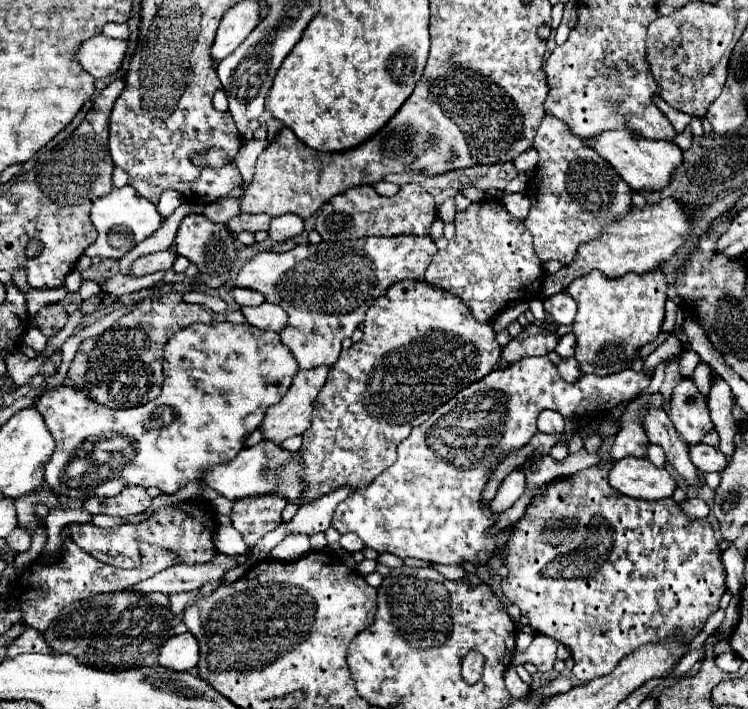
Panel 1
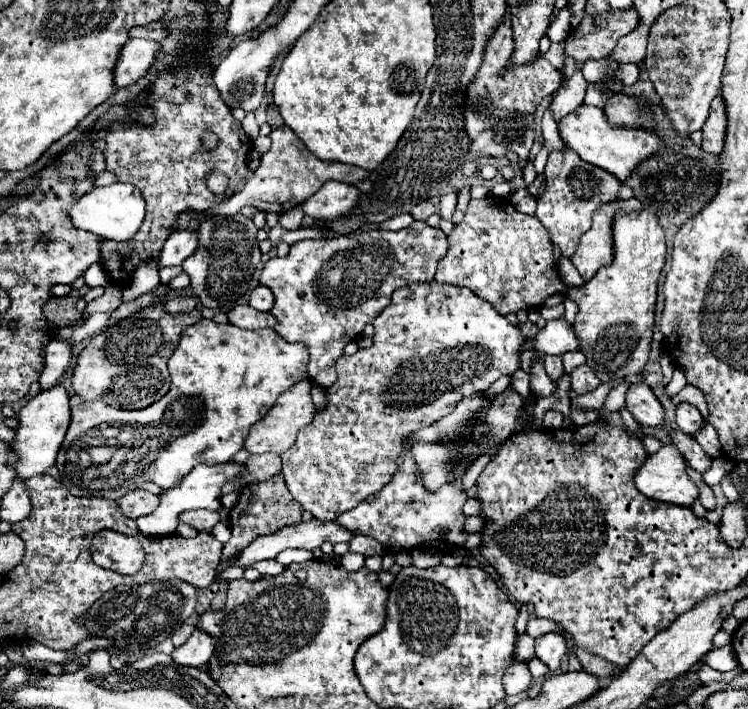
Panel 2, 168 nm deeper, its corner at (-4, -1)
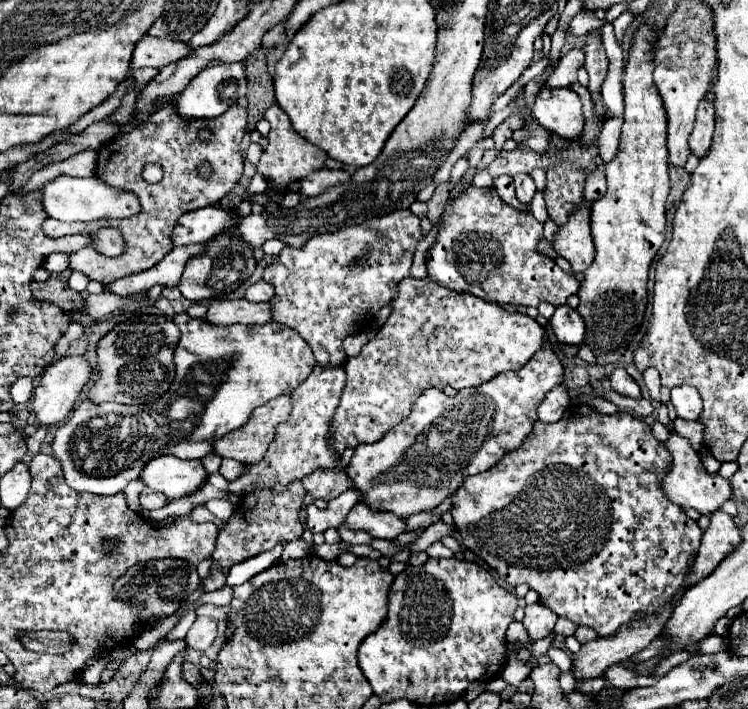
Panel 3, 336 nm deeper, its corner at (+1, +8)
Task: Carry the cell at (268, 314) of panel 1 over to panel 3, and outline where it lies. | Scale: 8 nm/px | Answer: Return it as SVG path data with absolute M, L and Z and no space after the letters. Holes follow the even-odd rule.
M216 300L208 306L204 318L212 326L230 326L230 324L266 324L272 320L272 306L254 304L248 300Z

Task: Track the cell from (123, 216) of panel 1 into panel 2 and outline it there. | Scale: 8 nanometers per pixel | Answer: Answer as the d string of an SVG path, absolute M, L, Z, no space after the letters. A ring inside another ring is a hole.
M115 183L109 187L95 187L89 193L85 193L73 207L71 207L71 221L75 227L83 231L97 233L103 239L111 241L129 241L139 227L143 225L145 219L145 201L143 195L135 185L129 183Z

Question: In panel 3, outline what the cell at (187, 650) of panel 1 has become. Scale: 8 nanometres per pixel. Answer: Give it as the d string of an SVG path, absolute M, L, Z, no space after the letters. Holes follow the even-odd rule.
M198 616L186 636L188 648L204 652L208 646L212 646L216 638L216 628L218 628L218 620L208 618L208 616Z

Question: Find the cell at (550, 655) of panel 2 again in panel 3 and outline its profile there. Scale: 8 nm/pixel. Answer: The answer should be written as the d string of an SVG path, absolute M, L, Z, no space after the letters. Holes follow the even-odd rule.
M540 602L526 604L524 612L526 612L526 616L524 616L522 624L528 630L532 640L544 638L548 632L554 630L554 624L556 624L558 616L550 608L546 608L544 604L540 604Z

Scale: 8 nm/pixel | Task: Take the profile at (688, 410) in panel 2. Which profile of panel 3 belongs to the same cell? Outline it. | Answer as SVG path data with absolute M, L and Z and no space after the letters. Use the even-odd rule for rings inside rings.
M678 386L672 390L670 402L684 420L698 420L702 412L702 398L694 386Z

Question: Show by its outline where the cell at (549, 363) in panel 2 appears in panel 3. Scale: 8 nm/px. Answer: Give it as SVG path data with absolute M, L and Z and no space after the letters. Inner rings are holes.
M547 342L522 370L498 374L486 384L460 390L456 396L446 396L442 390L436 388L426 390L416 400L412 414L398 426L394 426L380 442L358 444L346 470L354 484L352 488L360 490L366 496L366 500L362 502L370 504L370 508L394 512L398 518L408 518L416 512L428 512L436 508L446 496L450 496L462 484L464 478L484 472L486 468L492 468L498 460L502 460L506 452L520 448L524 438L532 430L534 422L538 420L536 416L538 404L542 404L542 400L546 398L546 392L550 392L554 386L562 382L564 370L560 358L556 356L552 344Z

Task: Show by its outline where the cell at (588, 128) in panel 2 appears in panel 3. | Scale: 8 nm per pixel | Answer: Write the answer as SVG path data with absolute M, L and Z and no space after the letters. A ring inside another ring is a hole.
M540 88L530 112L538 124L566 140L576 140L584 126L580 98L566 88Z

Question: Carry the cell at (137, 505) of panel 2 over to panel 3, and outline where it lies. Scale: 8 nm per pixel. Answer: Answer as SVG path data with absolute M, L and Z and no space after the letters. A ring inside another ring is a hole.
M144 488L140 494L140 504L144 510L156 510L156 508L166 506L168 500L166 500L166 496L162 496L162 492L156 492L152 488Z

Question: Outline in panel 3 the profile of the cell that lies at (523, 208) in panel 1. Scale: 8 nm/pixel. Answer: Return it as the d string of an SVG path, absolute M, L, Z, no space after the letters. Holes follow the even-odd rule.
M516 174L514 176L514 184L516 184L516 198L520 202L530 202L536 194L536 184L534 180L530 178L530 174Z

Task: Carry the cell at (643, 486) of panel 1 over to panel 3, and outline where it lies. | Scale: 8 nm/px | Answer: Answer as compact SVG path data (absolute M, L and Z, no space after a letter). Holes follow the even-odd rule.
M672 434L670 440L666 442L670 454L674 456L674 462L670 466L670 472L664 476L662 482L662 490L668 496L668 500L672 500L674 504L678 504L680 508L694 508L700 514L712 516L716 510L720 510L720 506L730 498L732 494L732 486L728 478L722 478L720 474L710 474L700 460L700 454L694 452L694 448L690 448L690 442L678 434Z

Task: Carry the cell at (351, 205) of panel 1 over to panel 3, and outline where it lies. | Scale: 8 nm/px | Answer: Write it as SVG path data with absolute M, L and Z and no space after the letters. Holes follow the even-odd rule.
M318 170L318 172L312 172L310 176L306 176L306 180L302 180L302 190L306 196L318 196L322 194L328 186L334 186L334 184L344 184L346 180L350 180L350 176L344 172L344 170Z

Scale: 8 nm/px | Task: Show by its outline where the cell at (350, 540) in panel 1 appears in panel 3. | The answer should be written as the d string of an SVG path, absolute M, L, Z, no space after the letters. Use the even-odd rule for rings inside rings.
M338 528L338 534L340 538L346 542L346 544L370 544L372 542L372 536L368 532L354 532L352 528Z

